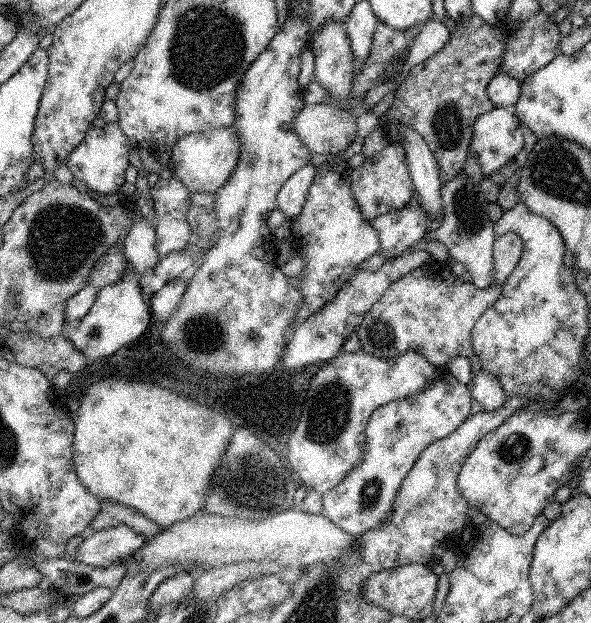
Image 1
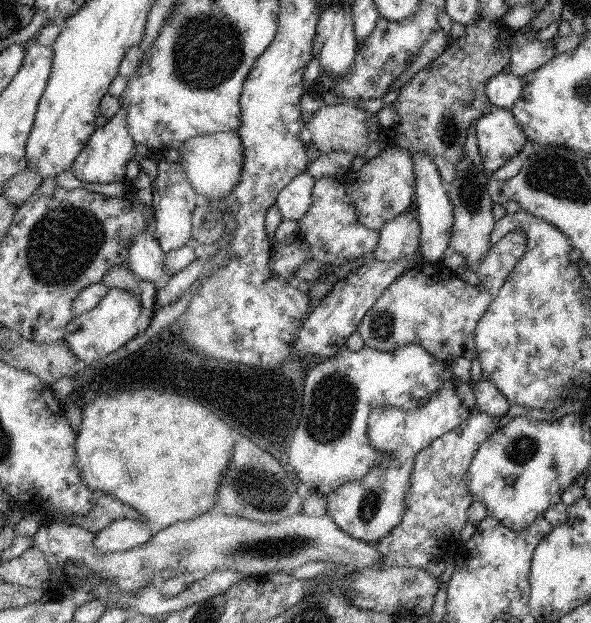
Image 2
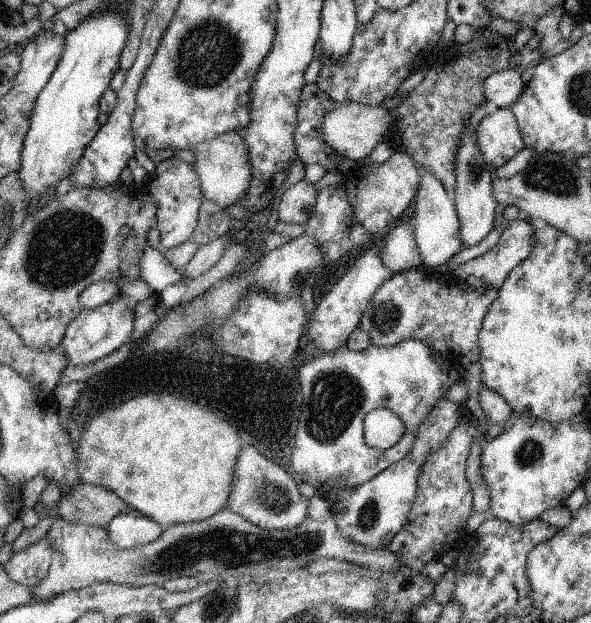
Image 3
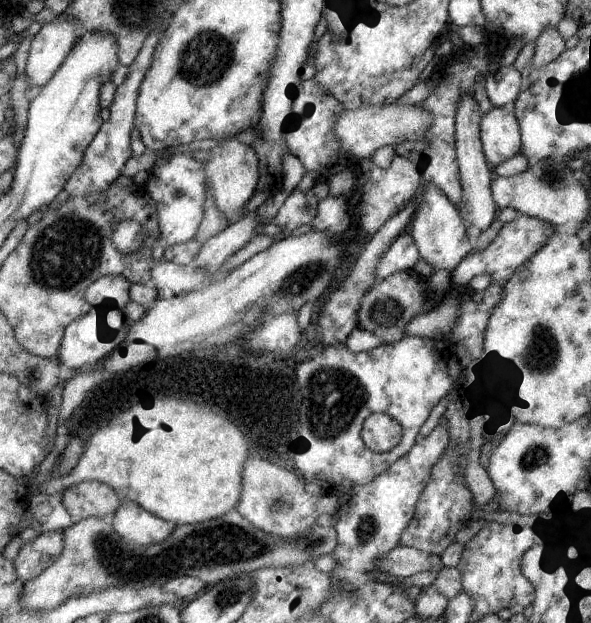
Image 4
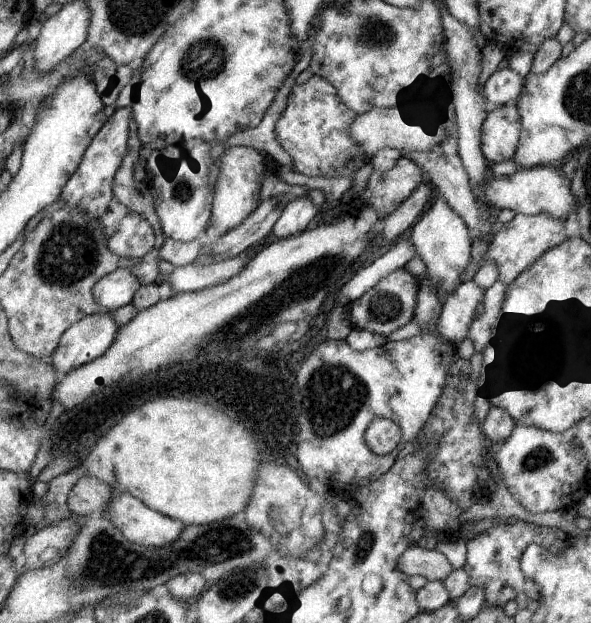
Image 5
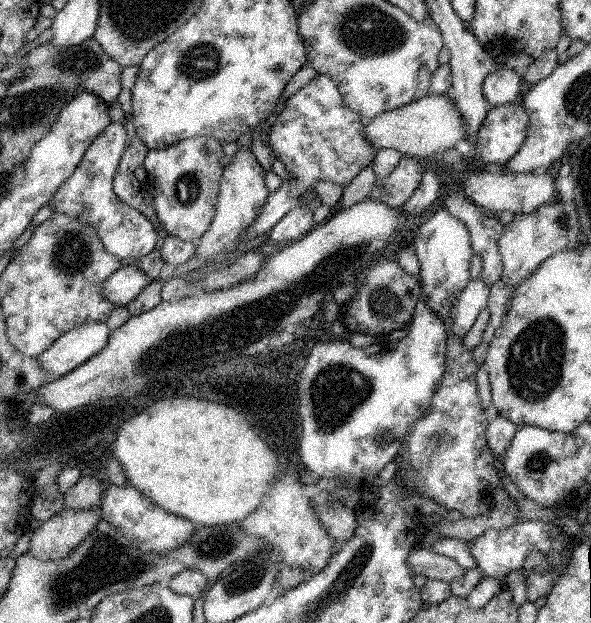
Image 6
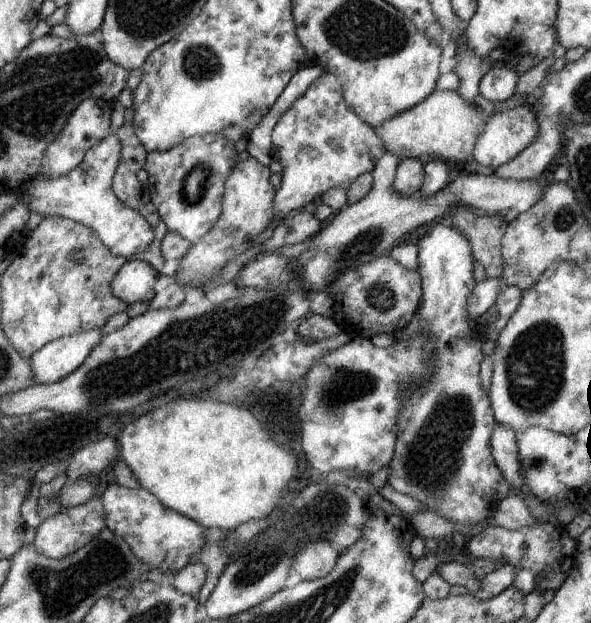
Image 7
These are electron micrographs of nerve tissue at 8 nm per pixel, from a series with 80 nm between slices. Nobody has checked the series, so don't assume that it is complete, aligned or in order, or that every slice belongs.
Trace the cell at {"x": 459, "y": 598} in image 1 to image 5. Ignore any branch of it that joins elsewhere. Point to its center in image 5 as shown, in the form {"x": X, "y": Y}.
{"x": 494, "y": 558}

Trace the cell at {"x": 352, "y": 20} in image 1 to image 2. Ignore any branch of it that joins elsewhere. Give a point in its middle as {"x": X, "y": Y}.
{"x": 366, "y": 15}

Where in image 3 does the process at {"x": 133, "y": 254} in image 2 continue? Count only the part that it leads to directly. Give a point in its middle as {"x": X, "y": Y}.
{"x": 158, "y": 272}

